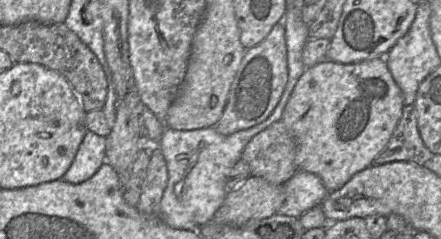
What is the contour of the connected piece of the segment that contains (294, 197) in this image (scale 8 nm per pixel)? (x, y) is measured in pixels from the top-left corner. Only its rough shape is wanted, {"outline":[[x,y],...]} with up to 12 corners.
{"outline":[[297,171],[284,185],[278,214],[300,218],[329,191],[321,178]]}

